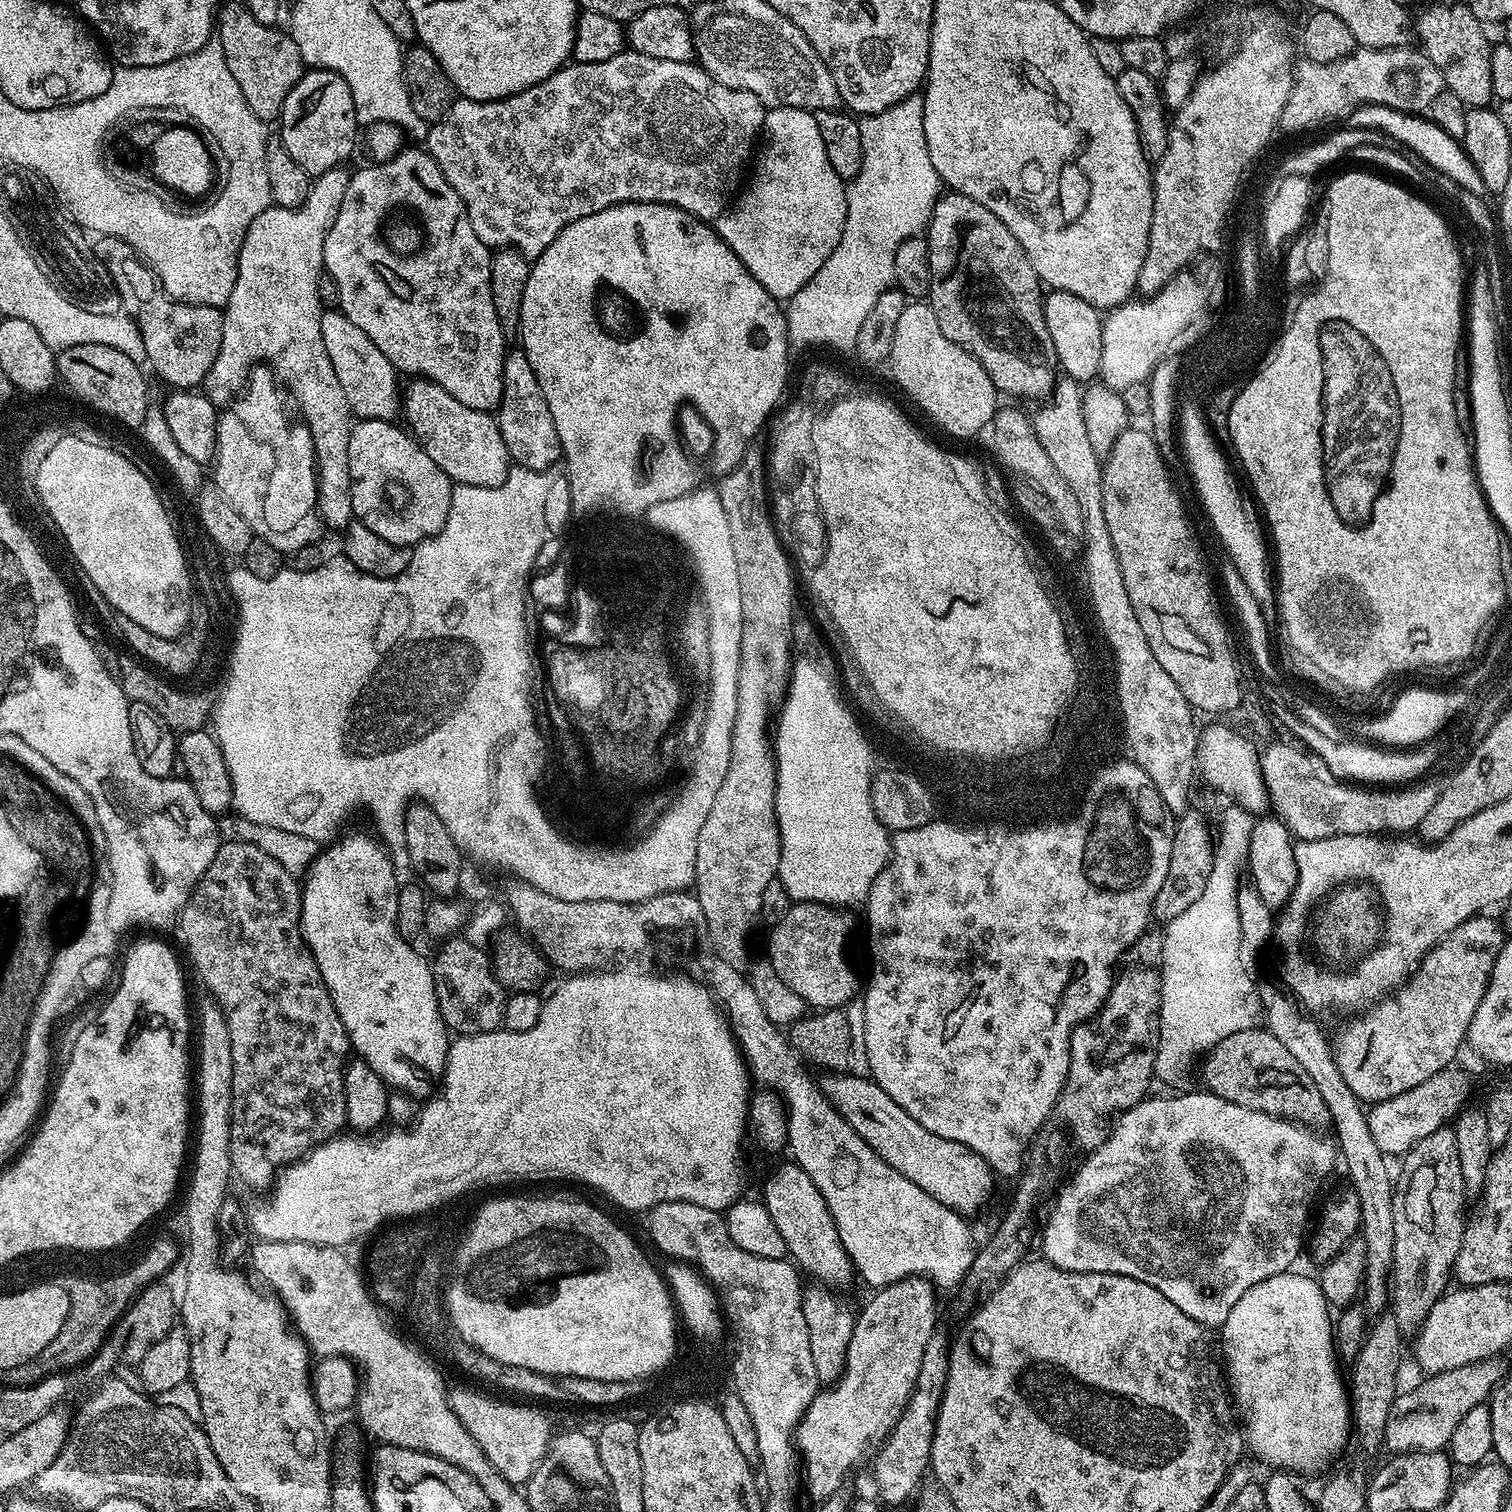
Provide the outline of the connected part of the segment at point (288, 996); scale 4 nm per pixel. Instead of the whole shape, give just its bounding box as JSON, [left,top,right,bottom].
[178,838,350,1189]

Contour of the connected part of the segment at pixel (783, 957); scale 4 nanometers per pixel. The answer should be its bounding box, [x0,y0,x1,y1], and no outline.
[766,902,862,1009]

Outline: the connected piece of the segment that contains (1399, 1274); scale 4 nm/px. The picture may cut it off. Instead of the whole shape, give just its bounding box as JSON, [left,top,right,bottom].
[1390,1126,1466,1334]

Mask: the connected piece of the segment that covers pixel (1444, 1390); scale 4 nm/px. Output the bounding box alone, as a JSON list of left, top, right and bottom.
[1383,1364,1492,1454]

